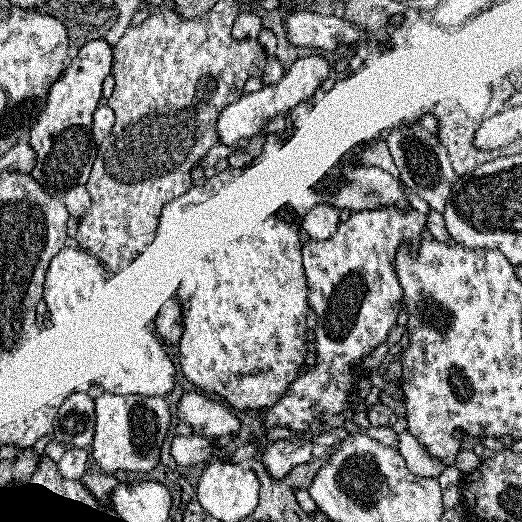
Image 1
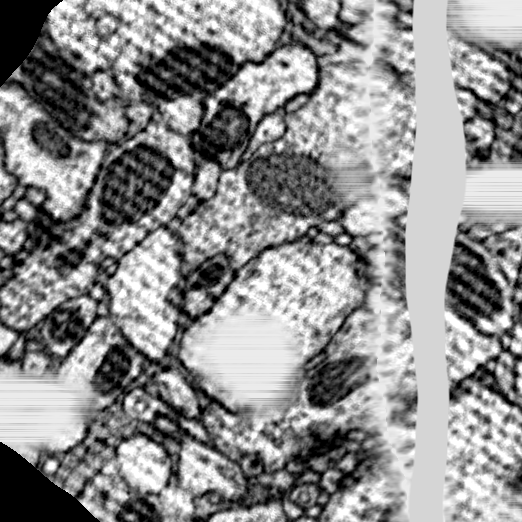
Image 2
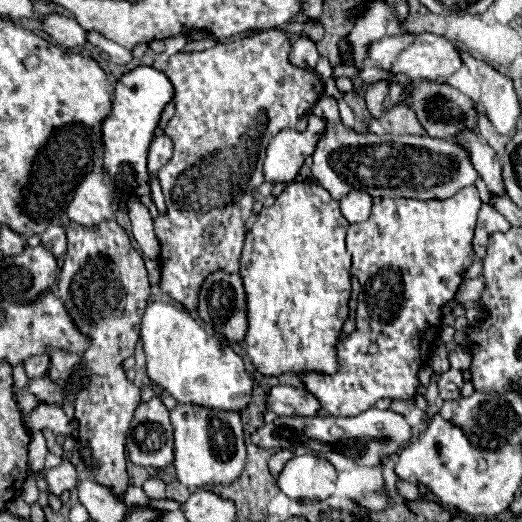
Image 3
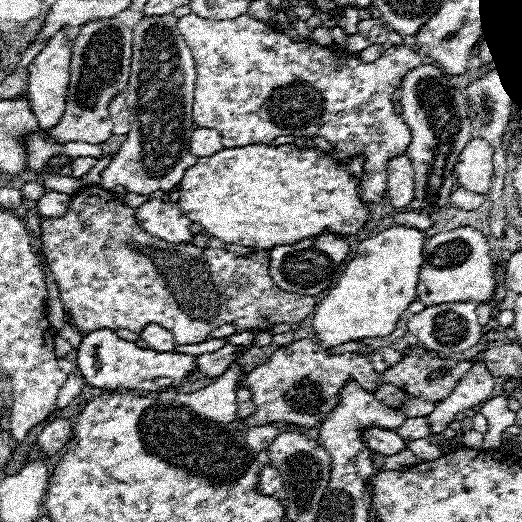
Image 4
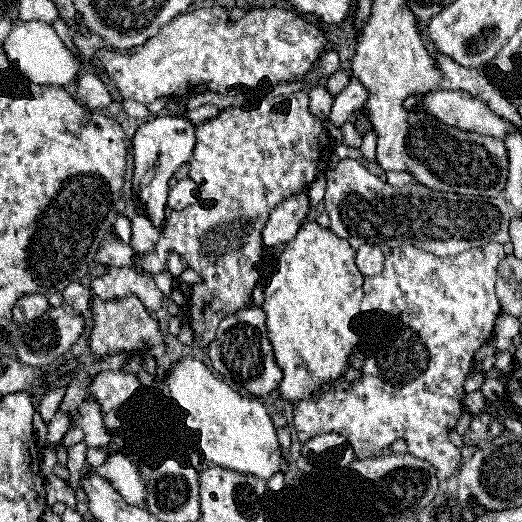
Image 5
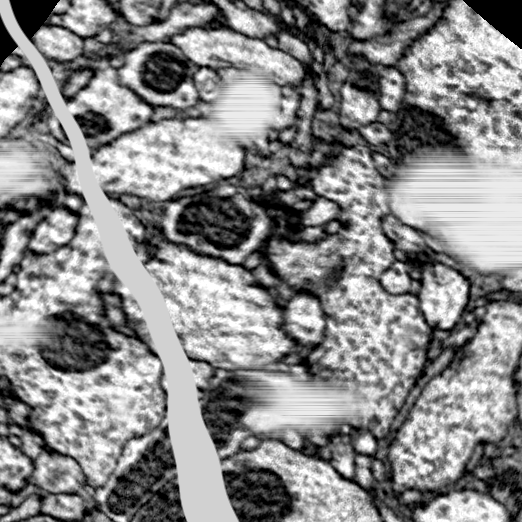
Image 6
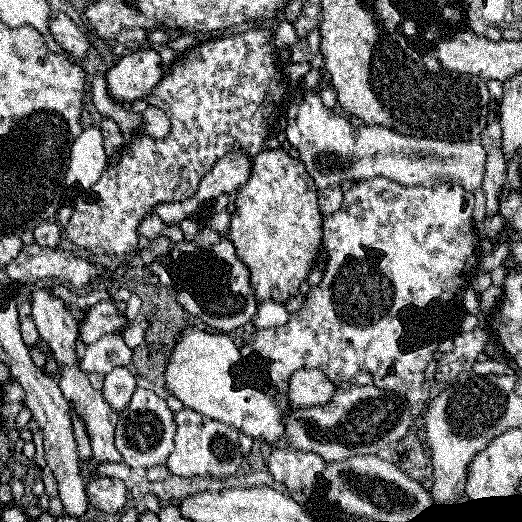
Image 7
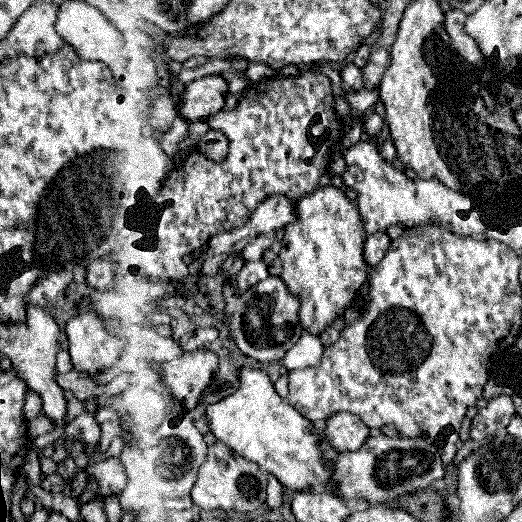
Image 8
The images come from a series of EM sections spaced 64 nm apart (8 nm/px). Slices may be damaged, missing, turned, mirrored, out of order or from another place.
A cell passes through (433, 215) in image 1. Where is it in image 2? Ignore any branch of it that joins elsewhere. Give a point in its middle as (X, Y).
(503, 375)

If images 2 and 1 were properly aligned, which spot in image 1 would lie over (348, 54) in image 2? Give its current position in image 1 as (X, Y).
(127, 15)

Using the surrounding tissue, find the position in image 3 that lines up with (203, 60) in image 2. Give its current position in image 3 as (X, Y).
(67, 147)

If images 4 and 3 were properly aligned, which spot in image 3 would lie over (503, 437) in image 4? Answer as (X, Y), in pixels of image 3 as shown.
(38, 484)

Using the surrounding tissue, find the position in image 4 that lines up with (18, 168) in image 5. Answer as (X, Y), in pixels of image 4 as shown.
(139, 501)

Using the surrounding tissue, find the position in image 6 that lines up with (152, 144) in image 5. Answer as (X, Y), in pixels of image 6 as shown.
(451, 287)

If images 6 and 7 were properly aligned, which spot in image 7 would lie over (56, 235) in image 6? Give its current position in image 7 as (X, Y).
(303, 381)

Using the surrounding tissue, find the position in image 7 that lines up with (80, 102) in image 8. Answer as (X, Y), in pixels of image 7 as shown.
(15, 68)

